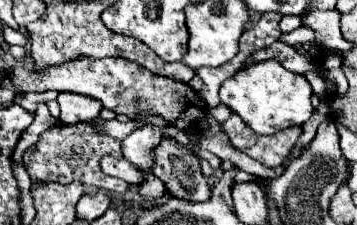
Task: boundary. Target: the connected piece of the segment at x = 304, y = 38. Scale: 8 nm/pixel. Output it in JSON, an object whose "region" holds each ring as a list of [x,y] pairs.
{"region":[[[300,26],[300,28],[292,32],[282,33],[279,40],[290,46],[296,46],[296,44],[315,41],[315,33],[309,27]]]}

